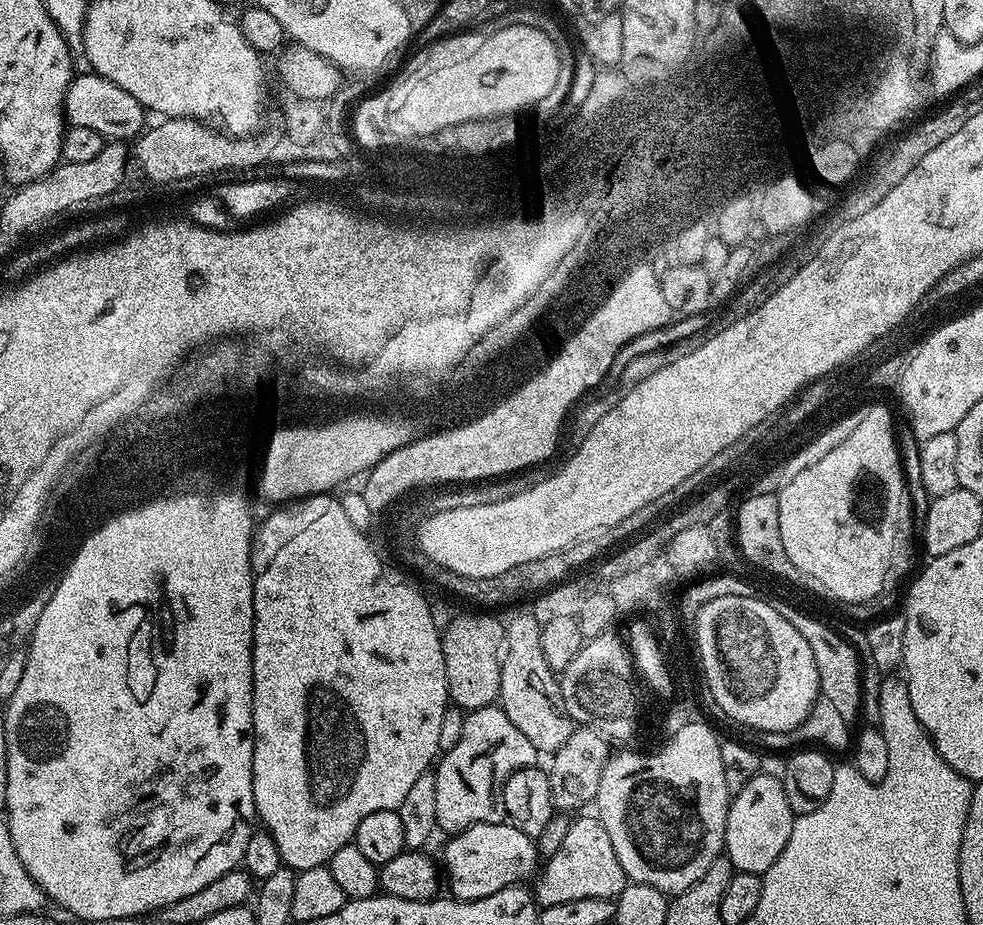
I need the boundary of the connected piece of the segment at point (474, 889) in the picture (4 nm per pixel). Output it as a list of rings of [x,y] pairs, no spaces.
[[[503,823],[503,824],[475,824],[470,826],[466,830],[457,832],[455,834],[449,835],[448,840],[444,844],[444,864],[442,860],[442,872],[446,877],[446,888],[449,888],[451,895],[457,900],[477,900],[478,898],[486,898],[490,894],[498,894],[498,890],[503,888],[508,888],[512,884],[518,884],[524,881],[527,881],[527,876],[531,874],[532,871],[536,868],[536,859],[538,859],[538,853],[536,850],[536,841],[531,836],[522,834],[522,830],[518,830],[513,824]]]

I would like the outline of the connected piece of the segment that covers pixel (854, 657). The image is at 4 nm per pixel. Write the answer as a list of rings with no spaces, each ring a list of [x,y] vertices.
[[[777,599],[775,605],[778,614],[782,614],[782,618],[786,618],[786,622],[790,622],[790,626],[794,626],[802,638],[806,638],[810,654],[814,654],[814,666],[818,666],[820,696],[836,707],[841,718],[855,721],[855,716],[857,718],[861,715],[861,661],[855,649],[837,629],[820,627],[815,615],[808,613],[807,616],[802,609],[784,600]]]

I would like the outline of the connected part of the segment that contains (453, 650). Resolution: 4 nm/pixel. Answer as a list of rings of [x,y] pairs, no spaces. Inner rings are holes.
[[[456,614],[440,637],[442,658],[446,662],[448,698],[455,707],[461,710],[491,708],[497,703],[500,695],[500,658],[504,646],[504,624],[492,617],[495,615],[480,615],[484,616],[462,616],[462,614]]]

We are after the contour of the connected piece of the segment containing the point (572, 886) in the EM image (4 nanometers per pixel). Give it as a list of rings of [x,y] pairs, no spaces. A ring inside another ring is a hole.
[[[592,814],[581,820],[573,819],[570,830],[566,830],[562,846],[558,846],[555,854],[543,862],[544,873],[540,881],[534,884],[534,895],[541,905],[574,902],[574,898],[615,900],[626,883],[622,862],[618,862],[618,854],[614,854],[614,845],[610,843],[610,834],[606,834],[599,819]]]

